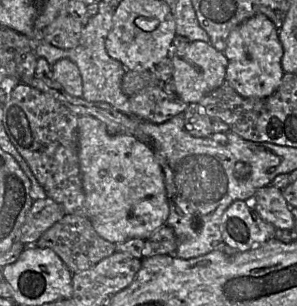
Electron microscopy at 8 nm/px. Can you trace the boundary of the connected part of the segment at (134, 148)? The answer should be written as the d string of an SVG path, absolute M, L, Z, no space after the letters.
M92 116L78 119L79 161L85 192L85 215L95 231L114 244L132 238L148 239L156 230L166 225L169 204L164 175L153 150L131 135L112 135L106 125Z

